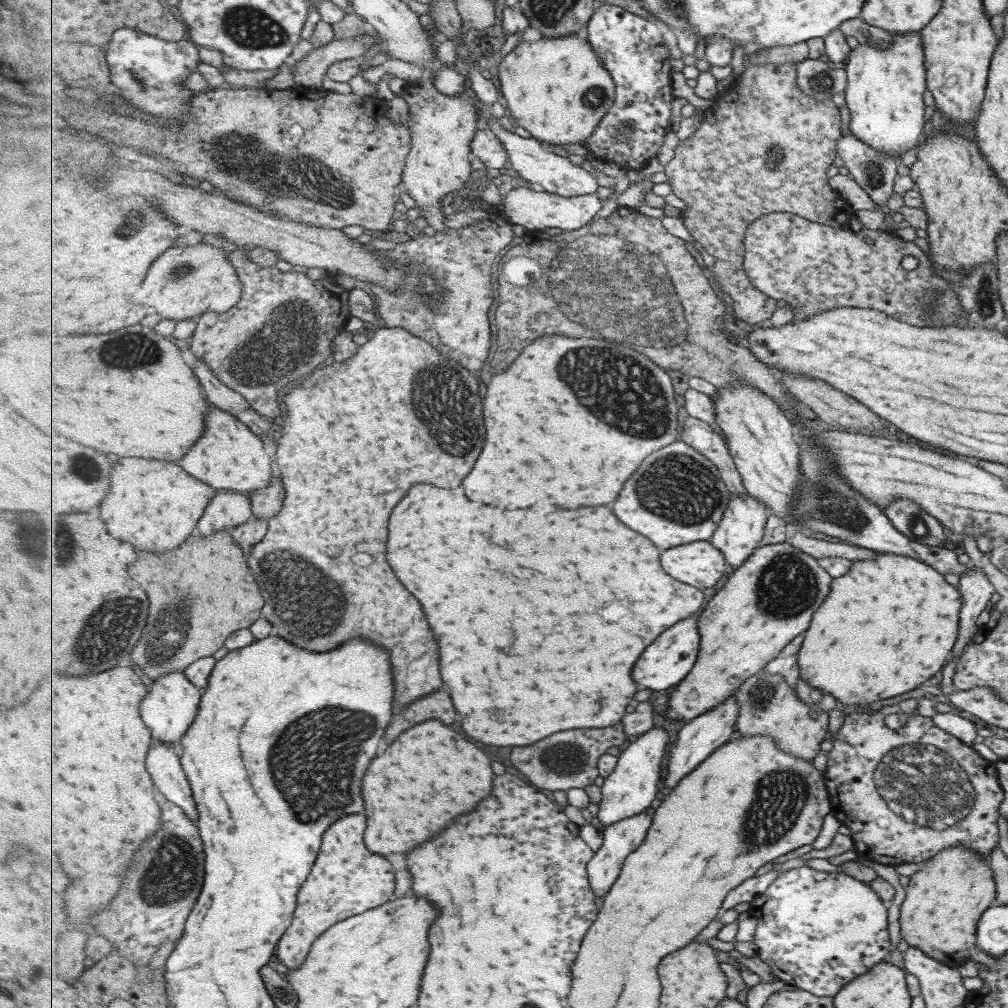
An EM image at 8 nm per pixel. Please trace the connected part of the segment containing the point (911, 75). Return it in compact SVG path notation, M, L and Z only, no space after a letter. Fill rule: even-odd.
M919 31L891 34L891 37L893 42L887 49L858 45L846 56L844 106L849 110L850 134L869 148L896 158L897 154L917 147L925 136L921 101L926 89L925 58Z

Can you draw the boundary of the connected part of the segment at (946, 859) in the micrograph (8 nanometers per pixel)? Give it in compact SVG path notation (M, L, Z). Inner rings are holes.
M949 846L927 858L920 867L904 887L905 899L898 919L901 939L937 962L959 964L974 946L979 917L995 904L991 869L985 859L965 846Z

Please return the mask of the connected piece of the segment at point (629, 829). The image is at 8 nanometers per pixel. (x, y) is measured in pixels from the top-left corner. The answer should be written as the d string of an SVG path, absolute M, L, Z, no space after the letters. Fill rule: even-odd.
M643 811L639 815L623 819L621 822L613 823L603 829L603 846L596 852L588 865L589 879L597 897L601 897L605 893L607 895L612 891L613 884L616 884L621 877L625 861L629 858L629 855L637 851L643 845L645 839L648 838L649 829L653 826L654 815Z

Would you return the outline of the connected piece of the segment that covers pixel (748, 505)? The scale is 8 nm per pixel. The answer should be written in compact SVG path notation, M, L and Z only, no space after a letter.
M747 492L745 496L732 493L729 508L725 510L724 519L721 520L720 527L717 528L715 534L710 541L724 552L728 564L735 569L740 568L747 562L747 558L751 558L755 554L761 544L761 540L765 538L765 528L767 528L767 519L771 513L769 509L759 502L753 494Z

